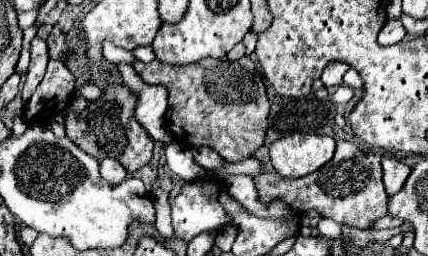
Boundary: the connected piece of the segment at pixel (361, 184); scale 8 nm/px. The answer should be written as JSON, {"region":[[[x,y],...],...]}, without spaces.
{"region":[[[337,141],[337,149],[333,159],[317,169],[311,175],[299,179],[281,179],[271,167],[265,163],[265,173],[257,177],[255,185],[261,191],[261,199],[281,199],[289,203],[295,211],[305,213],[309,209],[317,209],[323,217],[329,217],[337,223],[355,225],[367,229],[375,219],[387,215],[387,193],[381,181],[381,155],[363,153],[355,143]]]}

